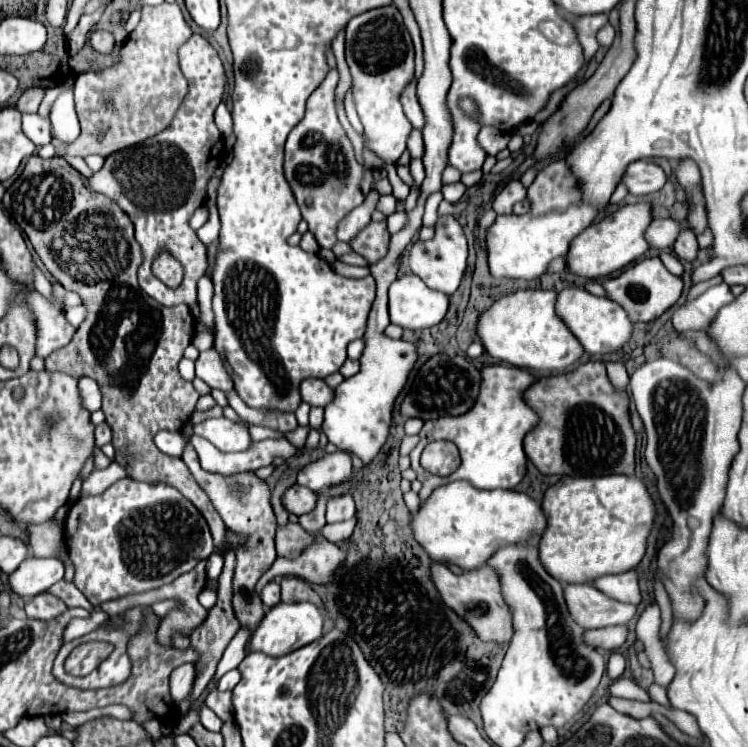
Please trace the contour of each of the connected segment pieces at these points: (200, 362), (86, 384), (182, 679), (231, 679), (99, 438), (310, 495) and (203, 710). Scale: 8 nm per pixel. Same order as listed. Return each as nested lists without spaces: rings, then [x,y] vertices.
[[[214,347],[210,351],[200,353],[200,357],[196,359],[196,377],[200,377],[212,389],[220,389],[224,393],[232,389],[232,379],[226,373],[226,369],[222,365],[222,359],[214,351]]]
[[[90,377],[80,379],[80,395],[82,395],[84,407],[88,411],[96,411],[102,407],[102,393],[100,393],[100,387],[94,379],[90,379]]]
[[[184,663],[170,673],[170,695],[172,695],[174,703],[182,703],[190,697],[194,679],[196,679],[196,671],[194,671],[192,663]]]
[[[232,669],[232,671],[228,671],[226,675],[220,677],[218,689],[220,689],[220,691],[232,691],[238,681],[240,681],[240,673],[238,673],[238,669]]]
[[[100,423],[100,425],[96,427],[96,447],[102,447],[102,445],[110,443],[110,439],[112,439],[110,427],[108,427],[106,423]]]
[[[292,485],[286,493],[284,493],[284,507],[294,513],[294,515],[306,515],[316,507],[316,499],[318,495],[306,487],[300,485]]]
[[[206,705],[198,707],[198,717],[200,717],[200,723],[208,729],[208,731],[220,731],[223,722],[220,721],[220,717],[214,713],[212,715],[212,709],[208,709]]]

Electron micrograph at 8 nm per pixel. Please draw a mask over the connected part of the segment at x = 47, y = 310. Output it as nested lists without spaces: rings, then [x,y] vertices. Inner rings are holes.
[[[32,291],[28,295],[28,301],[30,301],[28,305],[34,311],[34,317],[38,323],[36,355],[48,357],[54,349],[64,347],[72,339],[74,327],[38,291]]]

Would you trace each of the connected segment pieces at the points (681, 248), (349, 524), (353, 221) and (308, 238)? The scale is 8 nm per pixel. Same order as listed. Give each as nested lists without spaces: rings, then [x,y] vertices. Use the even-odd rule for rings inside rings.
[[[688,229],[682,231],[682,233],[678,235],[676,243],[674,243],[674,253],[676,253],[680,259],[684,259],[684,261],[694,263],[694,261],[698,259],[698,251],[700,251],[700,247],[698,247],[696,235],[694,235],[692,231],[688,231]]]
[[[356,517],[350,519],[350,521],[344,521],[344,523],[326,525],[326,527],[322,529],[322,535],[324,535],[328,541],[340,545],[342,541],[350,539],[350,535],[352,535],[352,531],[354,531],[354,525],[356,525]]]
[[[370,191],[370,195],[364,201],[364,205],[354,209],[348,217],[342,219],[342,223],[338,225],[338,239],[340,241],[352,241],[364,227],[368,227],[368,223],[372,221],[372,211],[376,209],[378,197],[380,197],[378,193]]]
[[[306,231],[306,233],[302,235],[300,247],[302,247],[304,251],[310,251],[310,253],[318,253],[318,251],[320,251],[320,245],[318,245],[318,241],[316,241],[314,233],[310,233],[310,231]]]

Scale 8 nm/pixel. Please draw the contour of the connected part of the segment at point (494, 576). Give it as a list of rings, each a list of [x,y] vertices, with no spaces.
[[[432,563],[432,581],[442,595],[442,601],[454,609],[474,631],[482,641],[494,641],[494,643],[508,643],[514,635],[510,607],[506,605],[502,591],[500,591],[500,577],[498,571],[490,565],[484,565],[474,571],[466,573],[452,573],[444,563]]]

